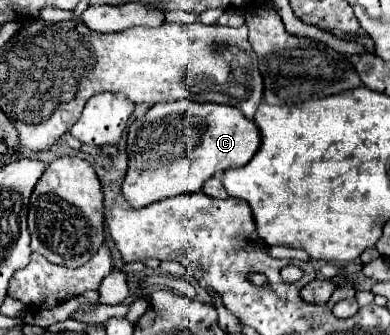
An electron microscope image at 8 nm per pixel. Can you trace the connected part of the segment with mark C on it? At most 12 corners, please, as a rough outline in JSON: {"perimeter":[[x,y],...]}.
{"perimeter":[[155,104],[129,126],[133,208],[197,192],[261,146],[227,104]]}

